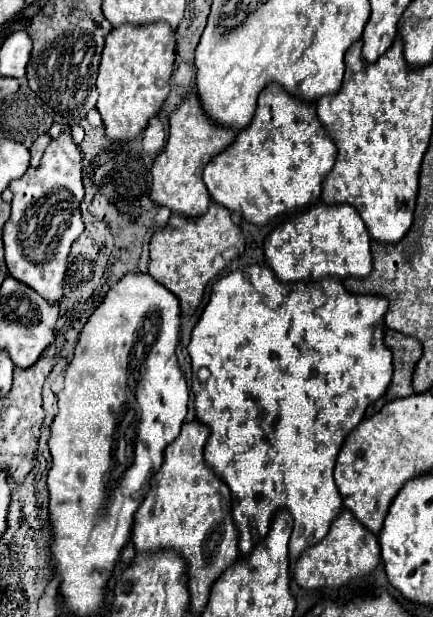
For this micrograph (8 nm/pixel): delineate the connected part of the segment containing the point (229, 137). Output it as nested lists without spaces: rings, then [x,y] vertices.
[[[196,92],[184,98],[170,112],[168,140],[152,166],[152,190],[150,190],[152,202],[168,206],[172,212],[186,216],[204,214],[210,206],[210,194],[206,184],[202,182],[202,170],[216,154],[220,154],[226,146],[230,146],[234,138],[236,138],[234,130],[220,130],[220,126],[212,126],[212,122],[204,118],[204,110],[200,110],[200,98],[196,98]]]

